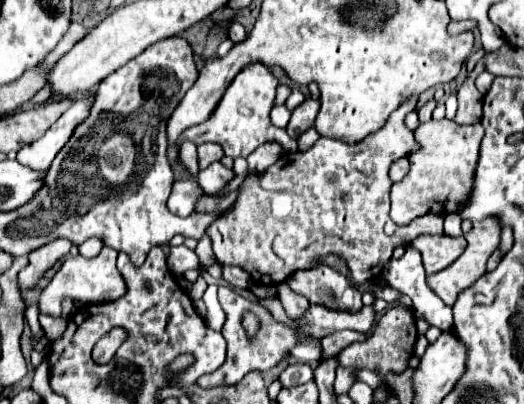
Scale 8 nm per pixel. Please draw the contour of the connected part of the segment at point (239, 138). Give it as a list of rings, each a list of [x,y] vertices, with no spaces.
[[[261,63],[247,65],[227,87],[225,95],[217,103],[211,117],[199,125],[185,129],[177,139],[177,147],[181,149],[183,141],[193,141],[195,145],[201,145],[205,141],[215,141],[223,147],[225,155],[231,159],[249,157],[257,147],[261,147],[267,141],[275,141],[283,145],[285,151],[295,151],[297,143],[287,135],[285,129],[275,127],[269,119],[269,111],[275,99],[275,87],[277,87],[277,79],[271,75],[269,67],[263,67]]]

